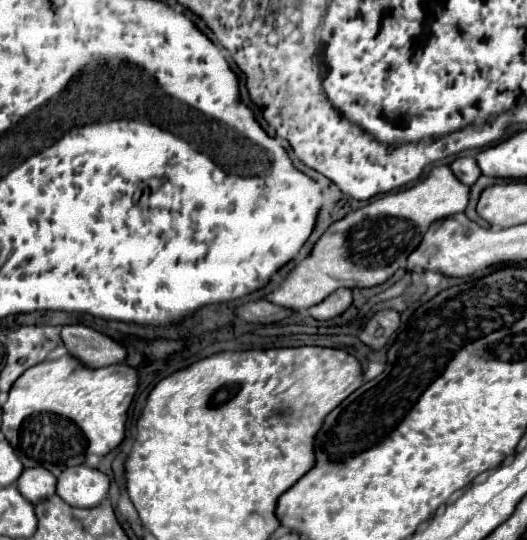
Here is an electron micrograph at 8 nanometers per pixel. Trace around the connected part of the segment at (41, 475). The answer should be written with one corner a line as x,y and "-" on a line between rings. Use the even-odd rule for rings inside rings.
40,466
28,468
18,478
18,490
26,500
38,504
56,494
56,476

